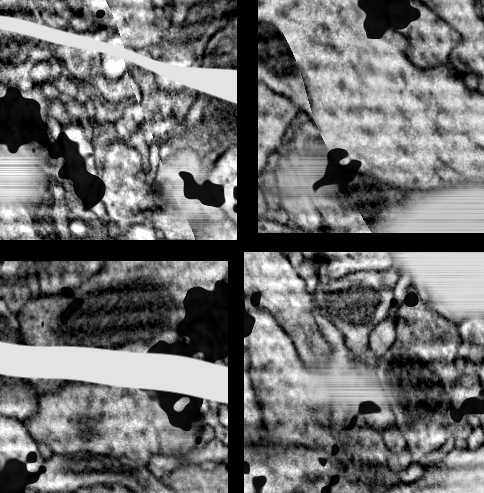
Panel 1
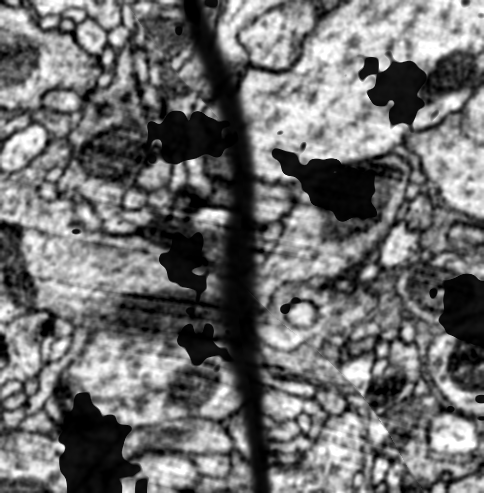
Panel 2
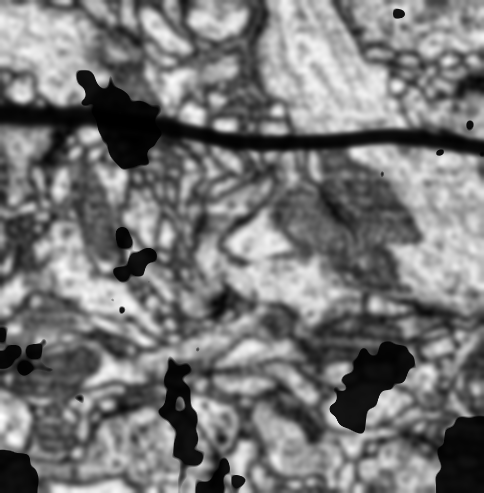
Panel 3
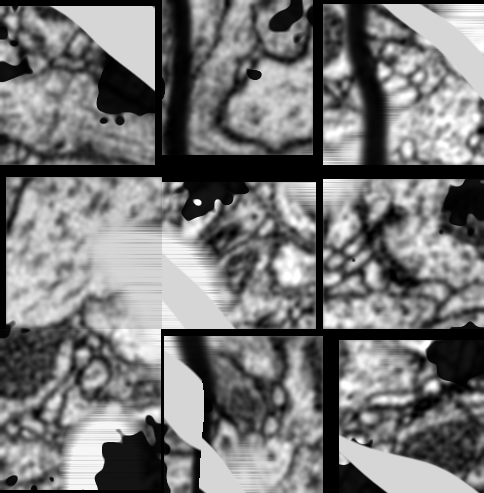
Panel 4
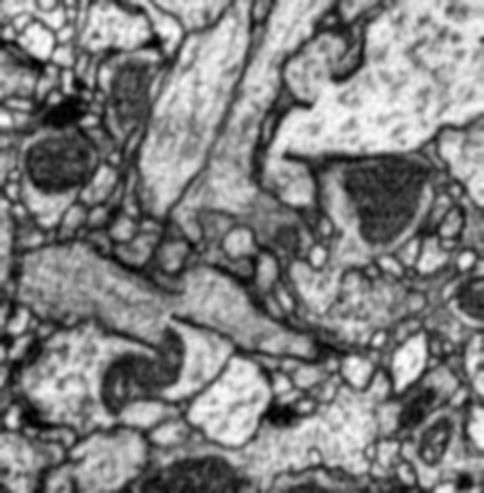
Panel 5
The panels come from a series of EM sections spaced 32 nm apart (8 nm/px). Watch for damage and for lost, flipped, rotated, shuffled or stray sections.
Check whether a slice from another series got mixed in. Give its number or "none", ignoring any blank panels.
3

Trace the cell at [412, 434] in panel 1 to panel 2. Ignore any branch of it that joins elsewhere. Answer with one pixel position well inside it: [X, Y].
[114, 141]

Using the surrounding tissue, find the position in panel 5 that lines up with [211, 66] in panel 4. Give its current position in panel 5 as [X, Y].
[233, 120]

